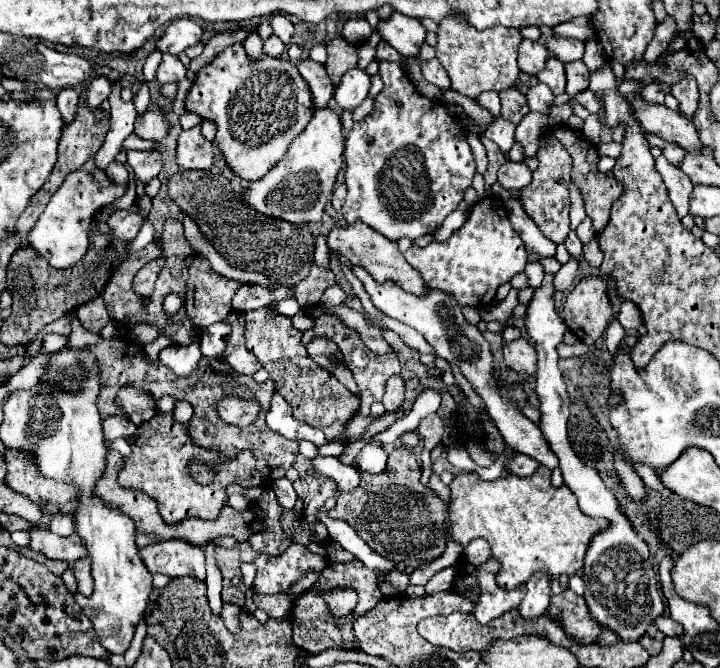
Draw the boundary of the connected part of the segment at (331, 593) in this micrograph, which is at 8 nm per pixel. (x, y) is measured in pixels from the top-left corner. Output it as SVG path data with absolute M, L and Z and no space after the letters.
M333 588L323 592L333 616L349 616L357 606L357 592L353 588Z

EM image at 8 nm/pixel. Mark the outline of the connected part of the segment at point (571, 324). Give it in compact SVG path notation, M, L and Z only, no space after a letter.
M583 278L565 300L565 324L587 346L607 330L613 316L607 288L601 278Z

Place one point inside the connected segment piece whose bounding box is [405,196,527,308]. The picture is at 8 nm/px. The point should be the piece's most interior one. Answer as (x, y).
(485, 252)

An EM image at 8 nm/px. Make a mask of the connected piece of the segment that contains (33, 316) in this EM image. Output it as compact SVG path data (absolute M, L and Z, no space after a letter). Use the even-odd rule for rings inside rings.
M93 234L89 250L81 258L81 262L67 270L57 270L49 266L47 260L39 256L37 250L33 250L31 246L17 248L7 264L7 290L13 296L13 312L7 320L3 320L1 344L7 348L25 346L29 344L29 340L33 340L33 336L37 336L37 332L41 332L41 328L45 328L45 324L97 298L103 292L107 280L111 278L111 270L105 268L105 260L101 260L107 250L109 236ZM97 264L101 264L101 268L97 268Z

